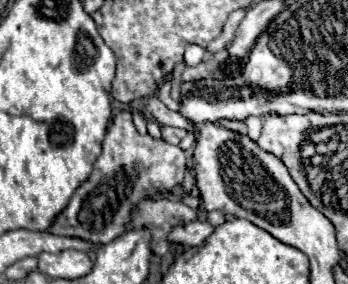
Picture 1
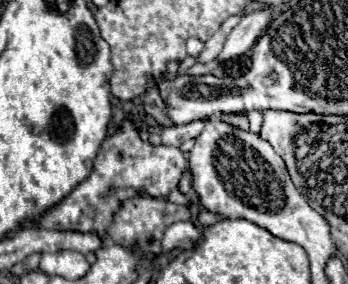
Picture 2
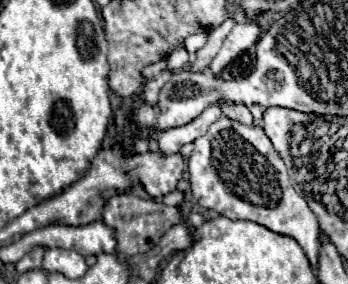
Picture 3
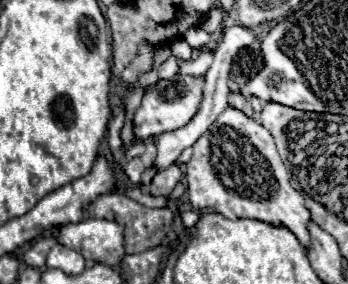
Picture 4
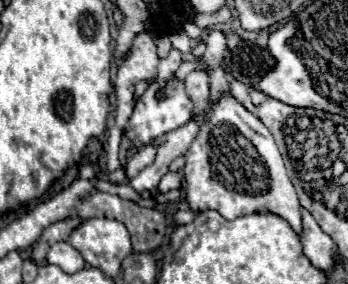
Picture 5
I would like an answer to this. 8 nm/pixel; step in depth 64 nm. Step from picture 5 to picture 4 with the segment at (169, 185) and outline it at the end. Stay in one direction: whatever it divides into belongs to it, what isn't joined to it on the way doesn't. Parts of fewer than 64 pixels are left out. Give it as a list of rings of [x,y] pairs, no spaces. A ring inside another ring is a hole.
[[[174,162],[172,166],[158,170],[150,182],[150,194],[158,194],[158,196],[170,196],[170,192],[174,190],[174,186],[182,180],[182,166],[178,162]]]

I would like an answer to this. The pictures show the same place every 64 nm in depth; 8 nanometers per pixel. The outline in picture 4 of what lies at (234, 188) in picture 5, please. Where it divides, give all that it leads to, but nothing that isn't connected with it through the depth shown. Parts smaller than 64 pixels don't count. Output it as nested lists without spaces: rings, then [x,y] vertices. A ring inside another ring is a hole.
[[[226,108],[192,148],[194,154],[186,166],[186,178],[190,204],[194,208],[210,208],[230,220],[254,218],[270,226],[284,226],[306,250],[310,250],[308,222],[312,218],[304,196],[292,188],[288,170],[276,152],[274,140],[262,124],[246,118],[238,110]]]

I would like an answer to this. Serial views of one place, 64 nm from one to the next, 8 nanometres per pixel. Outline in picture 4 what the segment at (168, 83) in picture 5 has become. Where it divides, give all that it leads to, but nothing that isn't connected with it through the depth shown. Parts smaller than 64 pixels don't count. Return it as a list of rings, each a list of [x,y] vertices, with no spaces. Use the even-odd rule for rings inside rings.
[[[176,74],[174,80],[160,80],[150,94],[144,94],[142,104],[134,114],[134,136],[140,140],[148,140],[162,132],[182,128],[196,116],[202,104],[202,96],[204,96],[204,76]]]

